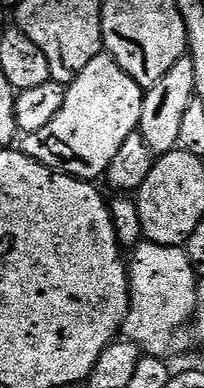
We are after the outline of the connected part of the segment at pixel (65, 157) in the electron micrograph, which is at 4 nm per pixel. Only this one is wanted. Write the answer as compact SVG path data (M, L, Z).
M106 51L99 53L85 66L85 71L77 75L75 82L67 86L65 103L61 111L57 111L57 116L46 127L41 127L41 131L26 134L22 138L21 151L37 159L37 163L56 169L58 173L67 173L70 177L94 182L106 174L109 163L113 163L113 158L124 145L125 139L129 139L129 135L138 130L144 92L144 89Z

